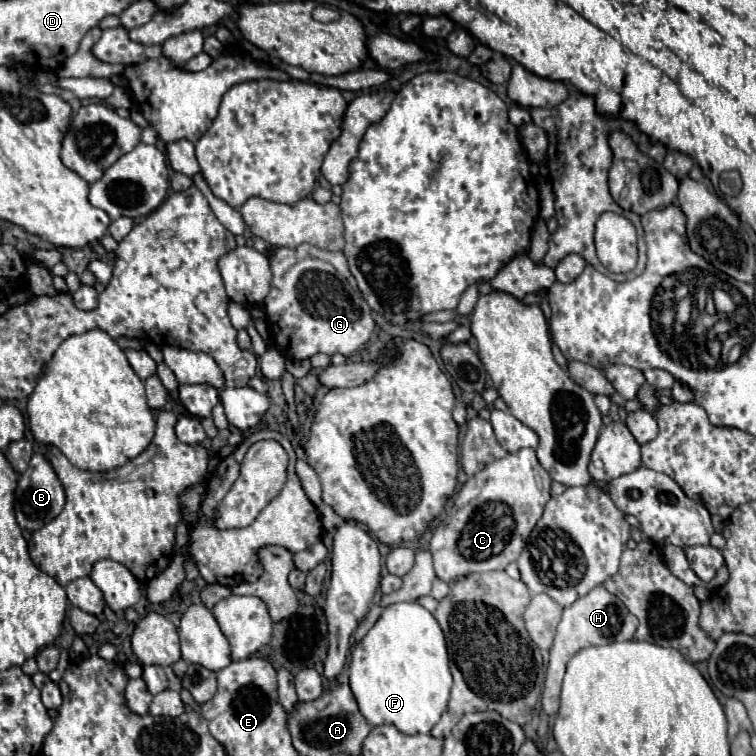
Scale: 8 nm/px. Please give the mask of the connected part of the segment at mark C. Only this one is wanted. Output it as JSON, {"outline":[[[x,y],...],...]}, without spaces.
{"outline":[[[522,448],[514,454],[508,454],[506,458],[494,460],[490,466],[486,466],[482,472],[468,478],[460,492],[456,494],[456,504],[448,516],[446,522],[442,522],[430,540],[430,552],[434,558],[434,570],[436,576],[452,582],[460,576],[472,574],[472,572],[490,572],[490,570],[504,570],[510,562],[514,562],[530,532],[534,530],[538,518],[542,516],[542,510],[546,502],[550,500],[550,474],[542,468],[542,464],[536,458],[536,452],[532,448]]]}

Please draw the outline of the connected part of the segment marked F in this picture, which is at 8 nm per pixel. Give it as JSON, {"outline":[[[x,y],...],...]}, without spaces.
{"outline":[[[398,602],[384,608],[382,616],[368,630],[368,634],[354,646],[350,662],[350,688],[356,696],[360,712],[372,724],[394,724],[404,734],[426,734],[440,720],[446,710],[452,688],[452,674],[448,668],[448,650],[438,620],[416,602]]]}

